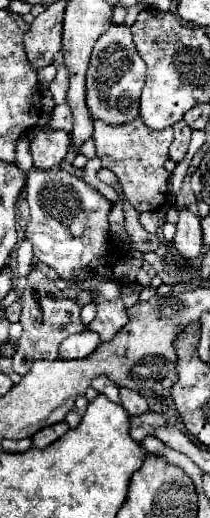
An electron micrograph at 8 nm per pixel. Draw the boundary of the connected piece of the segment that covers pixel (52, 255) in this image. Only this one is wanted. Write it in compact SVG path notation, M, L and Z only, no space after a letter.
M31 170L27 172L27 204L29 220L25 236L33 244L33 254L37 260L47 264L57 272L67 284L91 286L93 304L97 306L97 316L89 324L89 330L97 332L103 342L109 342L125 324L127 310L121 299L122 286L113 276L113 244L109 234L109 212L113 208L111 200L101 196L97 188L85 180L61 170Z

